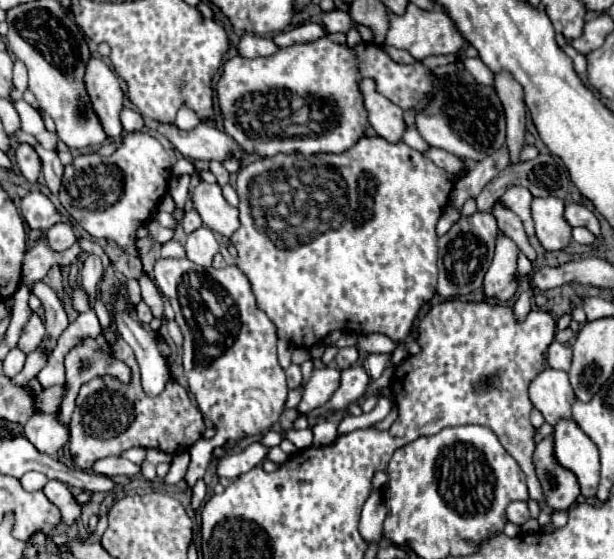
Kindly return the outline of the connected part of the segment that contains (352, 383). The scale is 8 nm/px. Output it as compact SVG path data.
M351 366L341 372L341 386L333 394L333 398L323 406L311 412L311 416L323 416L327 412L335 410L345 410L351 402L355 402L359 396L363 396L367 384L369 384L369 374L363 370L363 366Z

